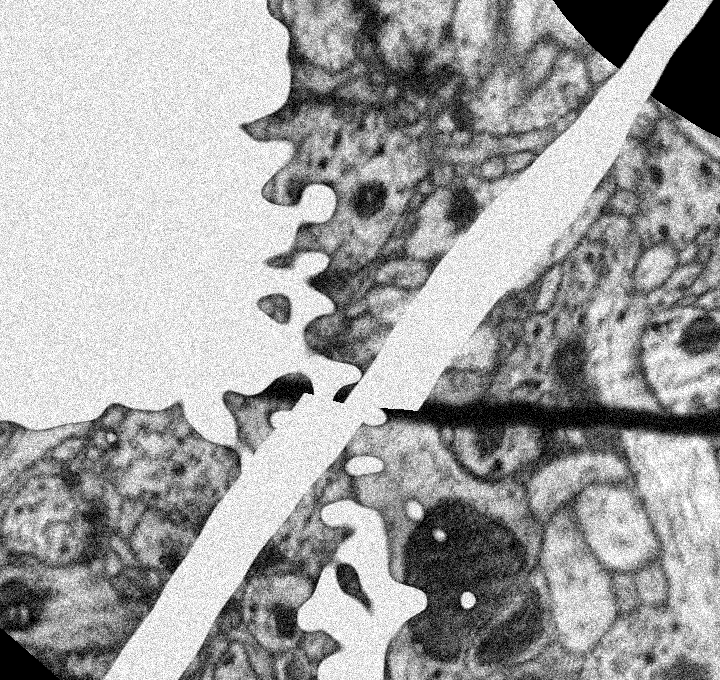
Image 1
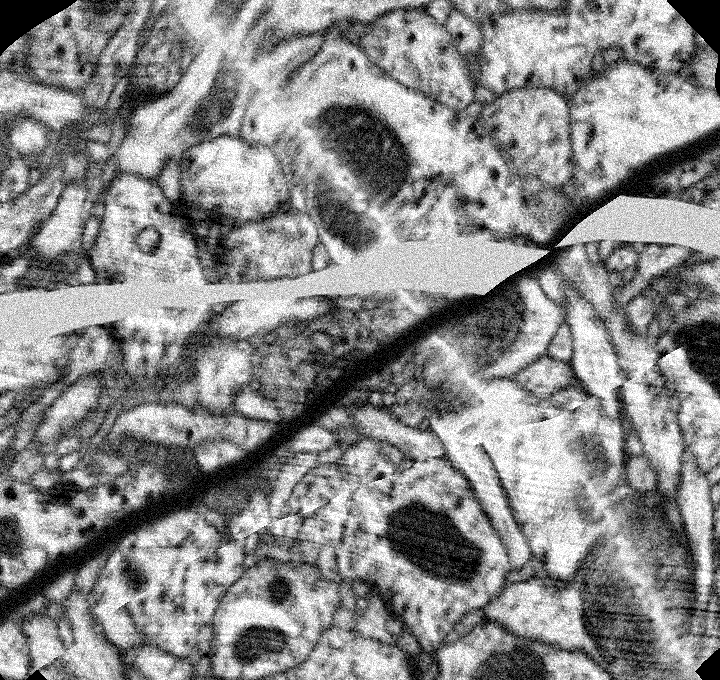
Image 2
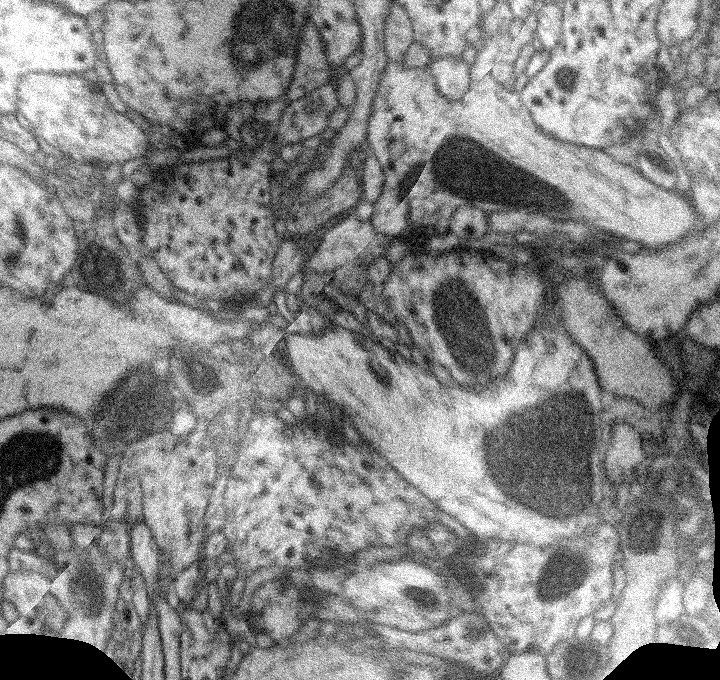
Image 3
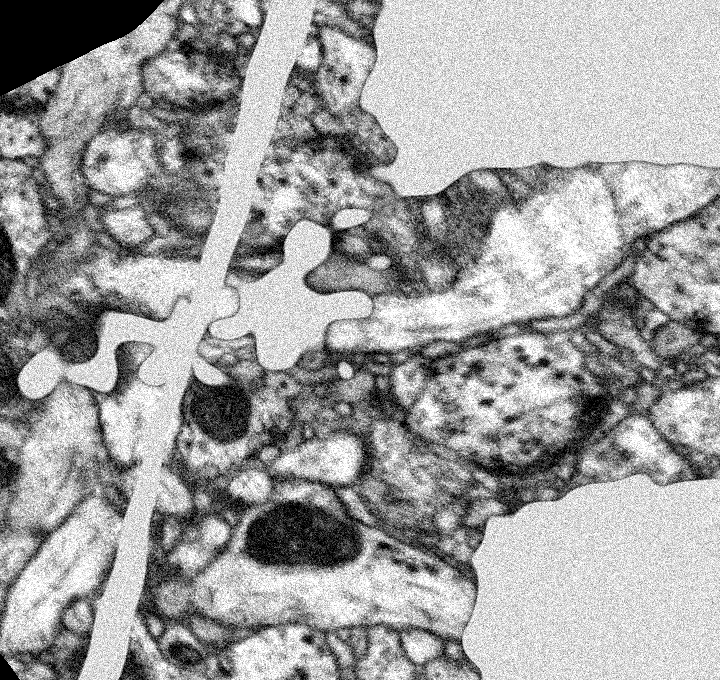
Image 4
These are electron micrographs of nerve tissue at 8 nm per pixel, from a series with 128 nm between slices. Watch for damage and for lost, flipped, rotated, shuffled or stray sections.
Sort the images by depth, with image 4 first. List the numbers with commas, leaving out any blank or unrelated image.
4, 3, 1, 2

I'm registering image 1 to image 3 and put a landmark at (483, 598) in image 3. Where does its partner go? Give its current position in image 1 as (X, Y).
(320, 647)

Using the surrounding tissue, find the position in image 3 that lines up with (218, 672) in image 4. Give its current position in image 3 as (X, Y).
(636, 135)

